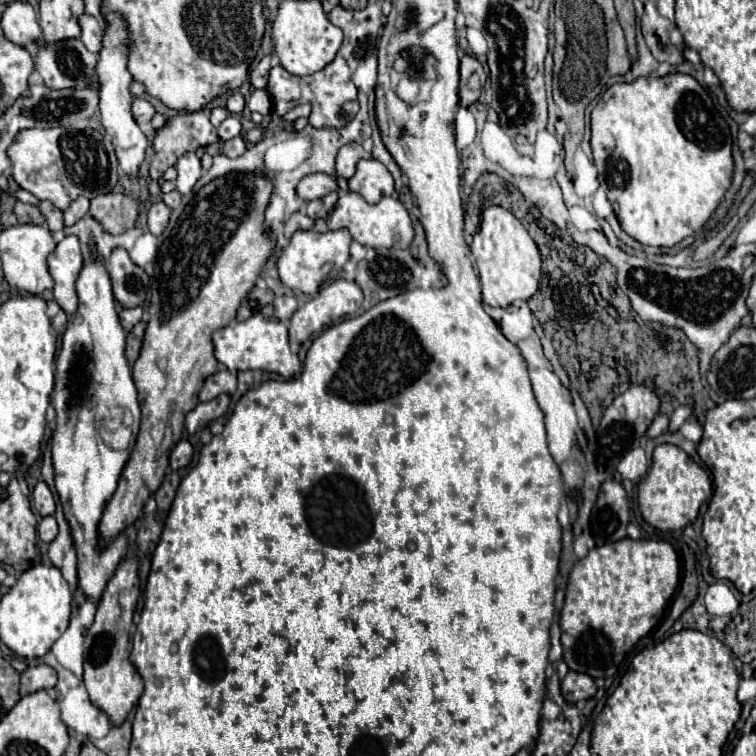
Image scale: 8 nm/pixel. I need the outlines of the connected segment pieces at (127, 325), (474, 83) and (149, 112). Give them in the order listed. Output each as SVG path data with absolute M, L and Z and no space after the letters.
M123 308L121 314L119 314L119 320L123 324L123 328L129 332L139 320L141 320L141 308Z
M465 54L461 58L461 82L459 82L459 94L461 94L463 106L477 102L485 80L487 80L487 74L485 74L481 62L477 58L473 58L471 54Z
M135 98L135 100L133 100L133 116L135 116L135 120L137 120L139 124L149 122L149 120L155 116L155 108L153 108L153 104L151 104L149 100L145 100L145 98Z

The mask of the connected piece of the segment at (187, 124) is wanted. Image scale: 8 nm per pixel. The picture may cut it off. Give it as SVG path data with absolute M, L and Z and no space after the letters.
M203 108L197 112L185 112L173 116L165 122L161 130L155 132L153 148L155 158L151 162L151 178L159 180L163 172L177 162L185 152L195 152L199 146L221 142L217 128L209 120L211 110Z

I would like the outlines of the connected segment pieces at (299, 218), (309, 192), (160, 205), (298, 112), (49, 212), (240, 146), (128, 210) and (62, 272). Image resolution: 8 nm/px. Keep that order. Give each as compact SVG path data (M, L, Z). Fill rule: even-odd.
M295 212L291 214L291 218L285 222L285 238L291 238L293 232L297 230L311 230L313 228L313 220L307 214Z
M309 174L305 176L299 184L297 184L297 194L303 198L303 200L317 200L317 198L323 198L325 194L337 190L337 182L335 178L331 180L329 174Z
M163 200L155 202L155 204L149 208L149 214L147 214L149 232L155 234L155 236L159 236L159 234L165 230L165 226L169 224L169 216L171 216L171 208L169 208Z
M307 103L299 106L299 108L293 108L293 110L289 110L285 116L283 116L283 122L293 122L295 118L299 117L308 117L311 112L311 104Z
M43 200L39 204L39 210L43 212L47 224L49 224L49 230L51 232L57 232L57 230L63 230L63 214L59 208L55 208L49 200Z
M233 138L233 140L227 140L227 142L221 142L223 144L223 154L229 156L229 158L237 158L245 152L245 140L243 138Z
M109 192L91 200L89 214L103 224L105 232L123 234L131 230L139 218L139 200L121 192Z
M67 236L65 240L61 240L57 244L55 252L49 254L47 264L49 264L49 272L55 280L53 292L55 292L57 304L67 314L73 314L77 308L77 302L79 302L77 292L75 292L75 280L77 280L77 274L83 266L83 254L81 254L81 246L79 246L79 238Z

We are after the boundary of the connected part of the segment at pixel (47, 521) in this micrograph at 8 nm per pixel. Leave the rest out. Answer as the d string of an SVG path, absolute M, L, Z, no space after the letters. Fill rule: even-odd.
M45 516L41 520L41 524L37 526L37 532L39 532L39 538L43 542L51 542L55 536L57 536L57 522L53 516Z

